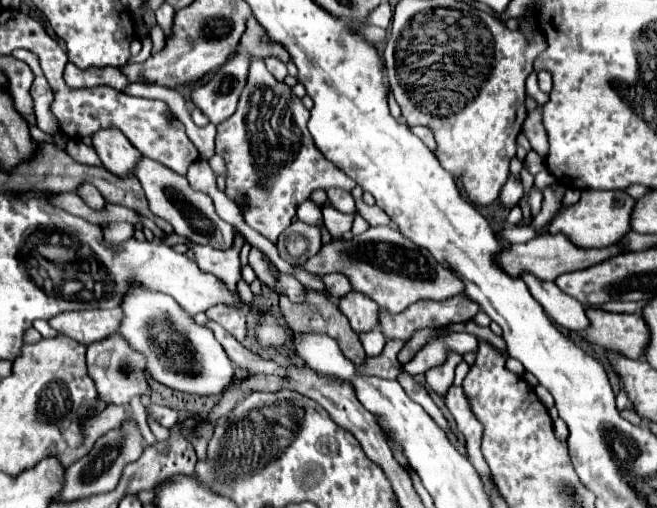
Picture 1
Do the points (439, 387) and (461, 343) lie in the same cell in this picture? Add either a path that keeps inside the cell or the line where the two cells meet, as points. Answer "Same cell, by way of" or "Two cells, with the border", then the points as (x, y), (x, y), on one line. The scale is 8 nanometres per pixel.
Two cells, with the border (424, 373), (427, 370), (430, 370), (431, 368), (442, 366), (442, 363), (446, 362), (446, 359), (449, 357), (450, 353), (457, 353), (463, 355)

